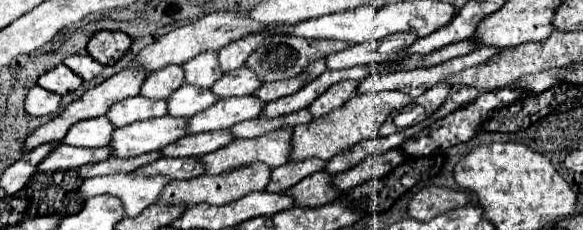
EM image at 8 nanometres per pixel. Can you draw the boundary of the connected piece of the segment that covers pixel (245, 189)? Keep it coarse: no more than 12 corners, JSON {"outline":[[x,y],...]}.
{"outline":[[261,162],[173,180],[157,202],[223,206],[265,190]]}

